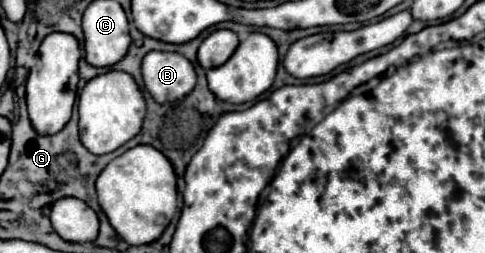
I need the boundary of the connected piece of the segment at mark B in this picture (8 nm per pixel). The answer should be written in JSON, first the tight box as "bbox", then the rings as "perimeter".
{"bbox":[143,52,195,102],"perimeter":[[[149,52],[143,58],[143,82],[157,102],[173,102],[195,86],[193,64],[177,52]]]}

